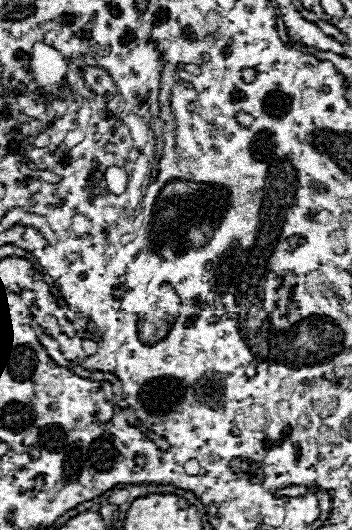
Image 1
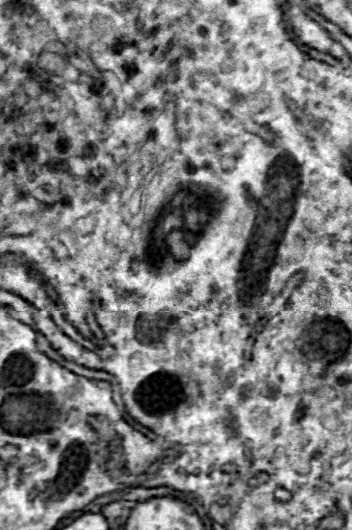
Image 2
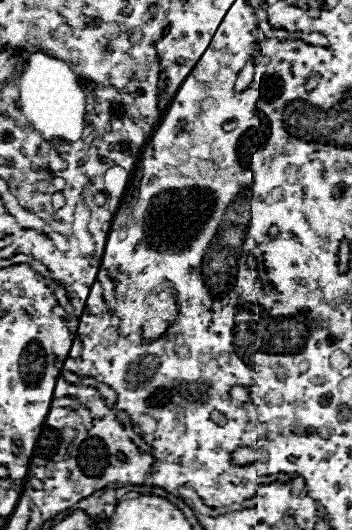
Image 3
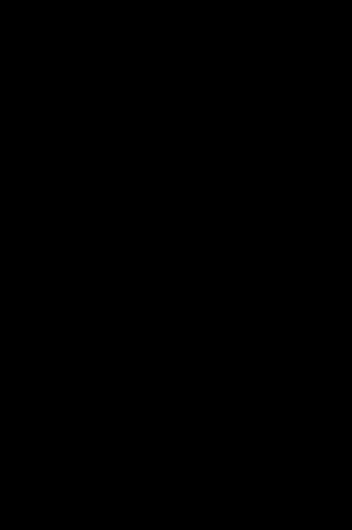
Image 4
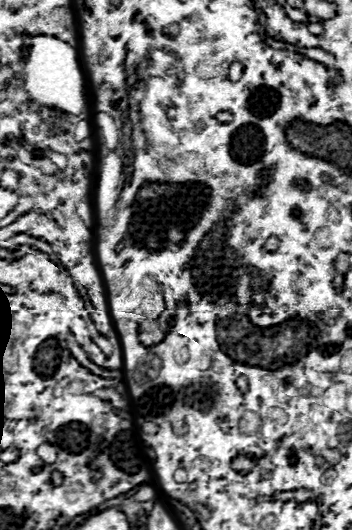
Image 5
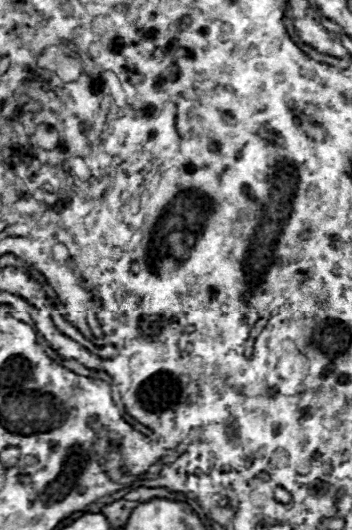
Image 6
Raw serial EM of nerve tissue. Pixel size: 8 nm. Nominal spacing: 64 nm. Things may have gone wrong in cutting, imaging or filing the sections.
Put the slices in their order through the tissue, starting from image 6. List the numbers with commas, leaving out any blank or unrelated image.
6, 2, 1, 5, 3

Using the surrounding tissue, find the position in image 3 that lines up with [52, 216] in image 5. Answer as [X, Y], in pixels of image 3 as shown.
[49, 239]

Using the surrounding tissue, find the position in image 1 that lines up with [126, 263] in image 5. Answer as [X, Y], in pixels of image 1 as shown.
[145, 264]

